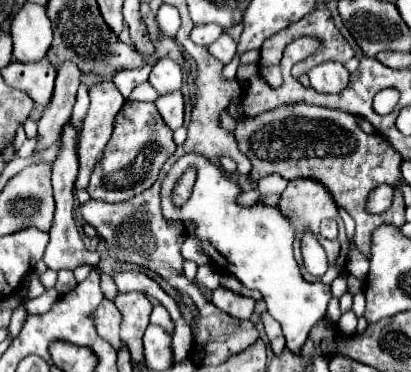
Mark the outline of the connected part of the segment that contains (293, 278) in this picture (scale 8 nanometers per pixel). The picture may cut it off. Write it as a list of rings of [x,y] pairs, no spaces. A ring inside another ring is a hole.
[[[185,154],[171,168],[161,186],[161,206],[163,214],[169,220],[195,220],[195,236],[201,240],[203,250],[209,254],[211,264],[217,272],[233,274],[241,280],[243,286],[259,290],[269,314],[281,324],[287,348],[299,352],[303,342],[309,336],[313,324],[325,316],[327,302],[331,298],[331,288],[315,282],[309,284],[303,280],[299,266],[293,258],[293,228],[279,214],[277,208],[267,208],[253,204],[241,208],[235,204],[235,198],[241,194],[239,186],[227,178],[227,174],[207,158],[199,154]],[[195,166],[197,180],[189,200],[183,206],[173,204],[173,188],[177,178],[185,174],[187,168]]]

